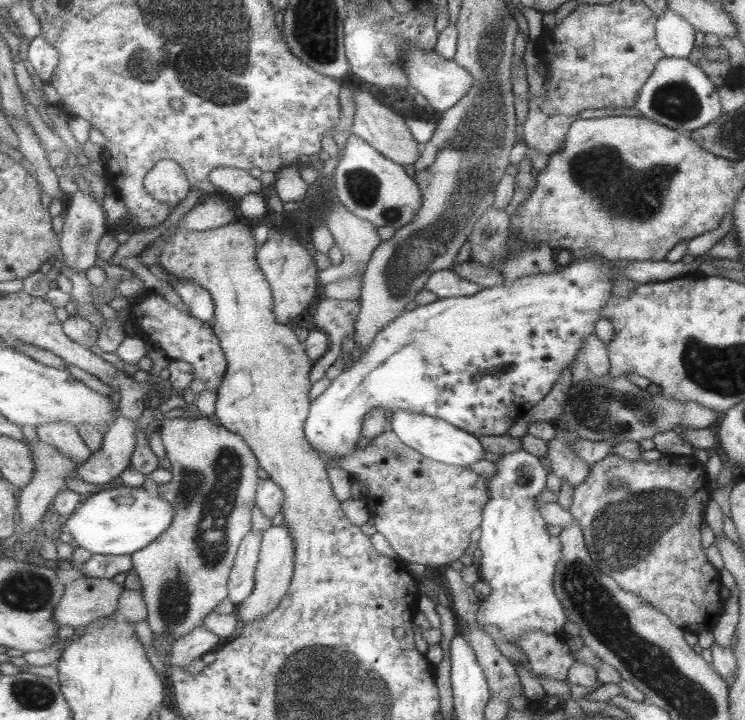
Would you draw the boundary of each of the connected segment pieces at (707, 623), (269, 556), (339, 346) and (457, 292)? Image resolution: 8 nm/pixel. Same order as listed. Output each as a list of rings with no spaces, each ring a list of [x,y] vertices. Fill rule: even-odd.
[[[610,454],[602,460],[591,464],[589,469],[590,472],[586,480],[583,480],[582,484],[574,488],[573,504],[569,508],[569,511],[575,520],[581,524],[585,543],[594,564],[603,573],[606,573],[606,576],[614,578],[614,582],[622,590],[633,592],[641,601],[650,603],[653,607],[656,607],[660,612],[669,616],[670,620],[682,628],[684,632],[698,634],[704,629],[712,632],[715,624],[722,615],[722,611],[720,610],[723,601],[720,597],[720,571],[706,559],[706,554],[702,551],[701,545],[700,525],[705,521],[706,507],[709,499],[711,499],[710,481],[706,473],[705,464],[693,456],[664,455],[658,460],[646,461],[645,459],[627,460],[622,456]]]
[[[287,524],[271,526],[265,532],[262,545],[261,563],[257,570],[257,588],[248,600],[237,605],[236,611],[242,620],[242,627],[252,625],[257,620],[272,614],[281,607],[282,601],[290,593],[297,570],[297,541]]]
[[[321,298],[315,309],[314,321],[322,331],[330,334],[330,351],[313,369],[313,383],[327,378],[328,371],[336,365],[345,352],[348,339],[358,336],[358,320],[362,313],[362,300],[333,300]]]
[[[451,268],[433,272],[429,280],[428,288],[434,292],[438,299],[472,296],[482,287],[467,278],[458,276]]]

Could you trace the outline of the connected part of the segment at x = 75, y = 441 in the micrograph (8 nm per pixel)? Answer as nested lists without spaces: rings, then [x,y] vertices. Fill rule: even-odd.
[[[52,421],[37,428],[39,437],[50,446],[56,446],[60,452],[72,457],[79,466],[85,463],[95,452],[80,435],[76,423],[70,421]]]

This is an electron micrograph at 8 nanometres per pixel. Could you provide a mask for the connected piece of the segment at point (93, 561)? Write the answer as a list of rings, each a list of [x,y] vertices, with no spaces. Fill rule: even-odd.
[[[95,554],[88,562],[82,564],[82,572],[86,576],[106,579],[112,579],[122,572],[127,573],[132,568],[135,568],[132,554]]]

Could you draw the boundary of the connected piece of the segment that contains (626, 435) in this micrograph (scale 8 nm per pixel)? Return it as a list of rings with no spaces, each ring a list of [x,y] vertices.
[[[610,374],[595,377],[585,382],[585,385],[574,385],[572,382],[564,410],[554,423],[560,427],[570,427],[579,438],[592,442],[600,442],[603,438],[615,445],[626,441],[653,439],[657,433],[672,431],[677,424],[686,430],[702,430],[701,428],[715,427],[720,423],[720,414],[693,400],[679,402],[666,398],[661,392],[650,395],[647,389],[632,384],[625,375],[618,379],[610,377]]]

